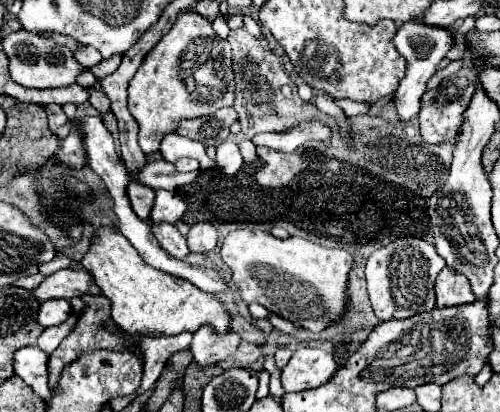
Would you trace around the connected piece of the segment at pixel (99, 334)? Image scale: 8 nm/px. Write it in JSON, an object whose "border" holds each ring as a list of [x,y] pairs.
{"border":[[[82,294],[80,300],[84,302],[84,308],[78,316],[76,328],[62,340],[62,344],[56,348],[56,352],[52,352],[48,358],[48,386],[50,386],[50,390],[58,388],[58,380],[62,376],[62,370],[68,368],[72,362],[76,362],[84,350],[130,350],[130,352],[138,354],[138,350],[136,350],[136,346],[140,342],[138,334],[126,334],[126,332],[116,334],[106,328],[106,320],[110,318],[110,302],[106,296]]]}

